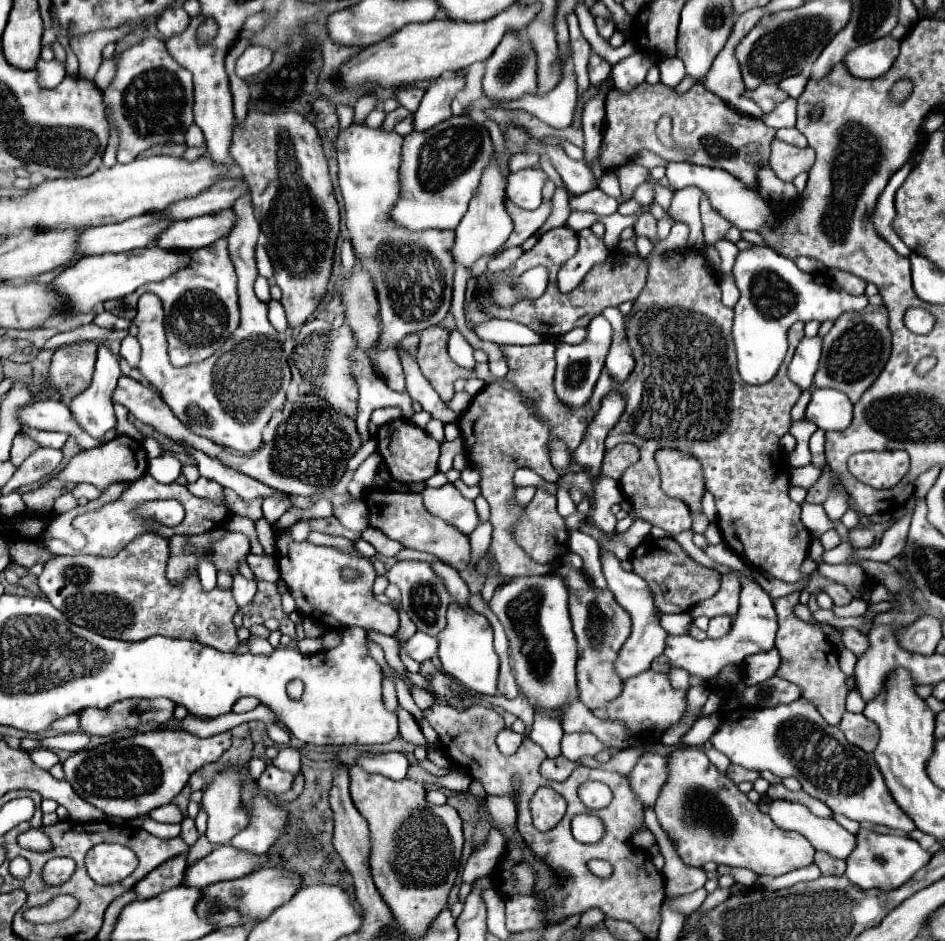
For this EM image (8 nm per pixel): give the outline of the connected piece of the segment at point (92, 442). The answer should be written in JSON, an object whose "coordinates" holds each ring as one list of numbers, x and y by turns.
{"coordinates":[[53,400,33,402,33,404,29,404,27,408,23,408,19,412,19,420,21,420,21,424,27,424,31,428,65,432,65,434,69,434,69,436,73,436,77,440,77,444,79,444,81,450,89,450,89,448,95,448,101,445,99,440,91,438,75,422,71,410,63,402,53,402]]}

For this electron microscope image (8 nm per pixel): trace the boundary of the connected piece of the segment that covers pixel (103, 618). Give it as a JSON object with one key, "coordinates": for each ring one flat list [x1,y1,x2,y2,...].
{"coordinates":[[143,534,135,538,133,542,129,542,113,558,101,558,101,556,55,556,51,558,39,576,39,588,47,596,47,600,57,610,61,610,73,624,89,628,107,638,135,642,135,640,145,640,149,636,159,634,167,638,195,640,221,652,233,652,239,646,237,630,233,624,233,616,239,610,239,606,235,604,233,594,229,590,219,590,219,588,211,592,203,592,197,576,187,578,179,586,169,584,165,578,167,560,169,560,167,540,157,534]]}

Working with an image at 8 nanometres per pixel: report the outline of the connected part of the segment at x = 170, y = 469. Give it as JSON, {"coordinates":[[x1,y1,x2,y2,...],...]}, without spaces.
{"coordinates":[[161,454,157,458,149,460,149,468,147,472,163,484,171,484,177,480,177,476,181,474,181,462,179,458,175,458,173,454]]}

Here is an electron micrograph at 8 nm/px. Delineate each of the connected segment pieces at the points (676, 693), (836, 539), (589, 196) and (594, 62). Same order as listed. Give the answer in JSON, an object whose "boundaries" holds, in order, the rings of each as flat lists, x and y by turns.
{"boundaries":[[[651,669,629,678,617,698,613,698,605,708,593,710,595,716,599,718,611,718,611,720,621,720,625,722,631,730,637,734,661,728,663,732,669,730,673,724,681,720,681,716,687,710,687,698,683,690,675,690,669,682,669,676,666,673,657,673]],[[827,530,827,532,821,536,821,544,823,544,823,548,825,548,825,550,835,548,835,546,839,546,841,542,843,542,843,538,841,538,835,530]],[[593,188,587,194,581,194,569,202,571,210,585,210,585,212,595,212,595,214,613,214,617,210,615,198,607,196,603,190]],[[597,54,591,56,591,60,589,60,589,80,591,80,591,84,605,80,609,76,609,72,611,72,611,64,607,60,603,60]]]}

